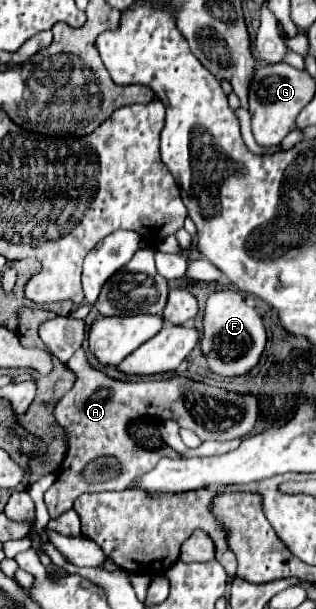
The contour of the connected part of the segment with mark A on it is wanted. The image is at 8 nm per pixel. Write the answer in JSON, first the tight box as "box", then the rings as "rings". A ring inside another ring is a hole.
{"box":[45,349,259,517],"rings":[[[85,349],[73,353],[67,361],[67,367],[77,373],[77,381],[69,393],[57,403],[55,417],[61,427],[69,433],[69,451],[61,463],[61,471],[57,481],[45,493],[45,505],[51,517],[59,517],[67,509],[73,507],[75,499],[83,493],[99,493],[105,491],[123,491],[135,477],[149,473],[161,455],[179,457],[171,449],[125,449],[129,445],[127,427],[135,417],[149,417],[145,421],[163,423],[167,419],[175,419],[179,427],[191,429],[197,433],[201,441],[229,441],[235,437],[245,437],[259,417],[259,399],[253,393],[235,393],[221,387],[213,387],[207,383],[191,381],[185,377],[169,377],[169,379],[141,379],[141,381],[119,381],[107,375],[105,369],[97,369],[91,365]],[[113,455],[119,461],[121,475],[111,481],[90,484],[82,477],[83,469],[95,457]]]}

